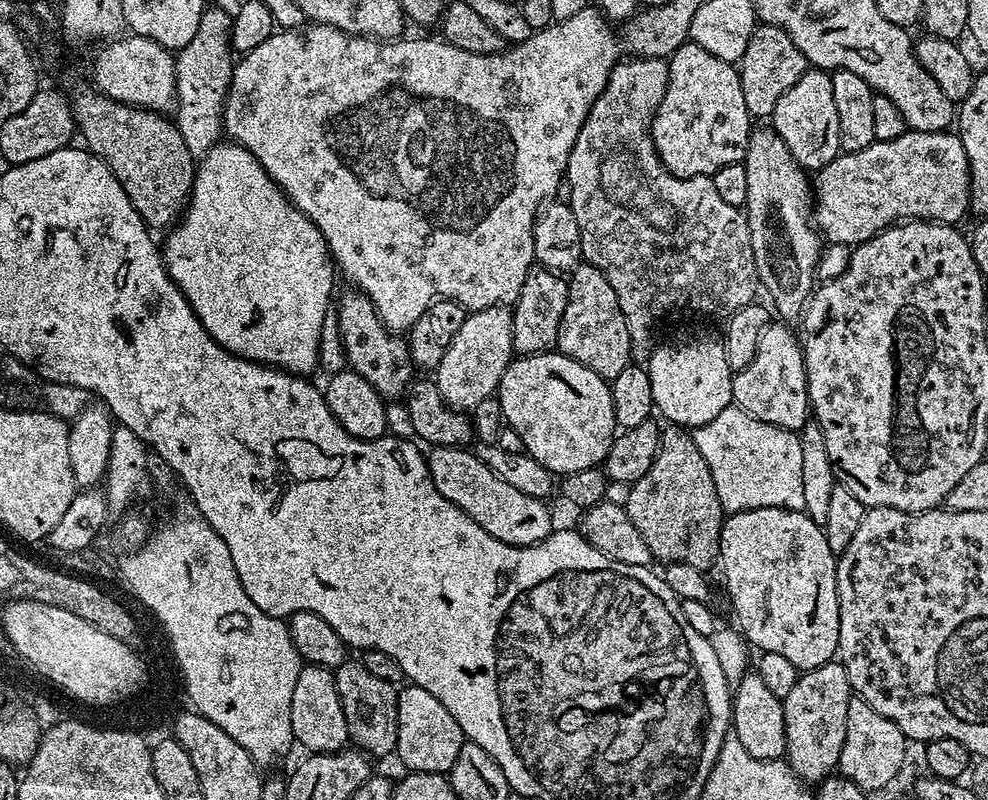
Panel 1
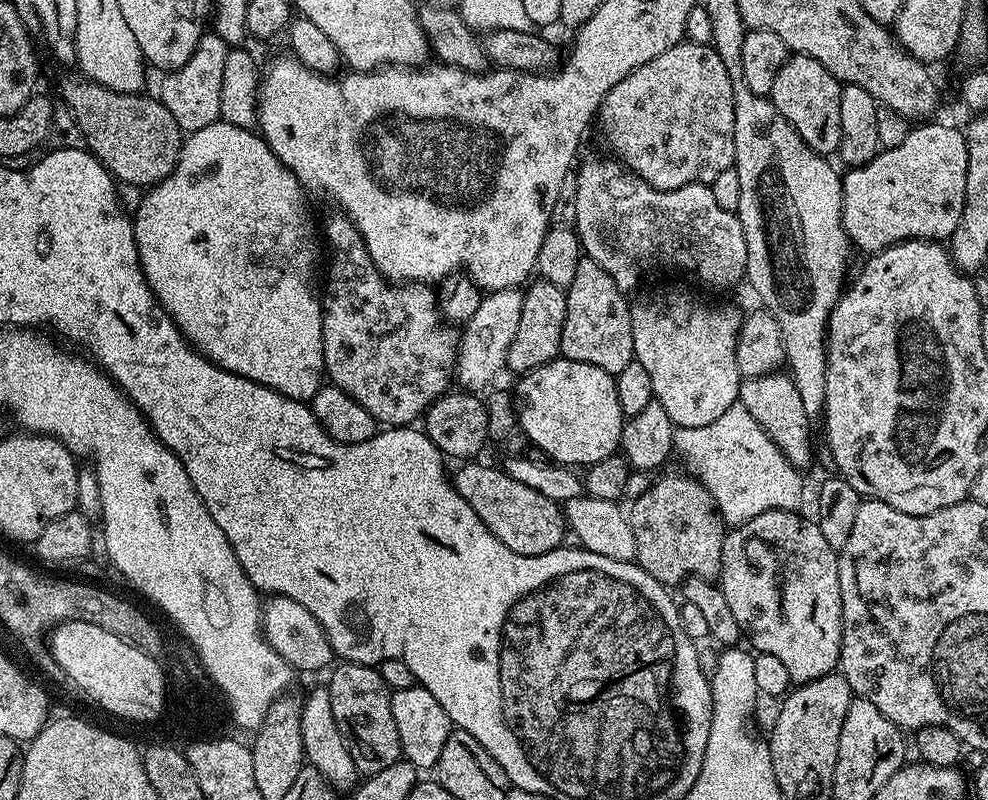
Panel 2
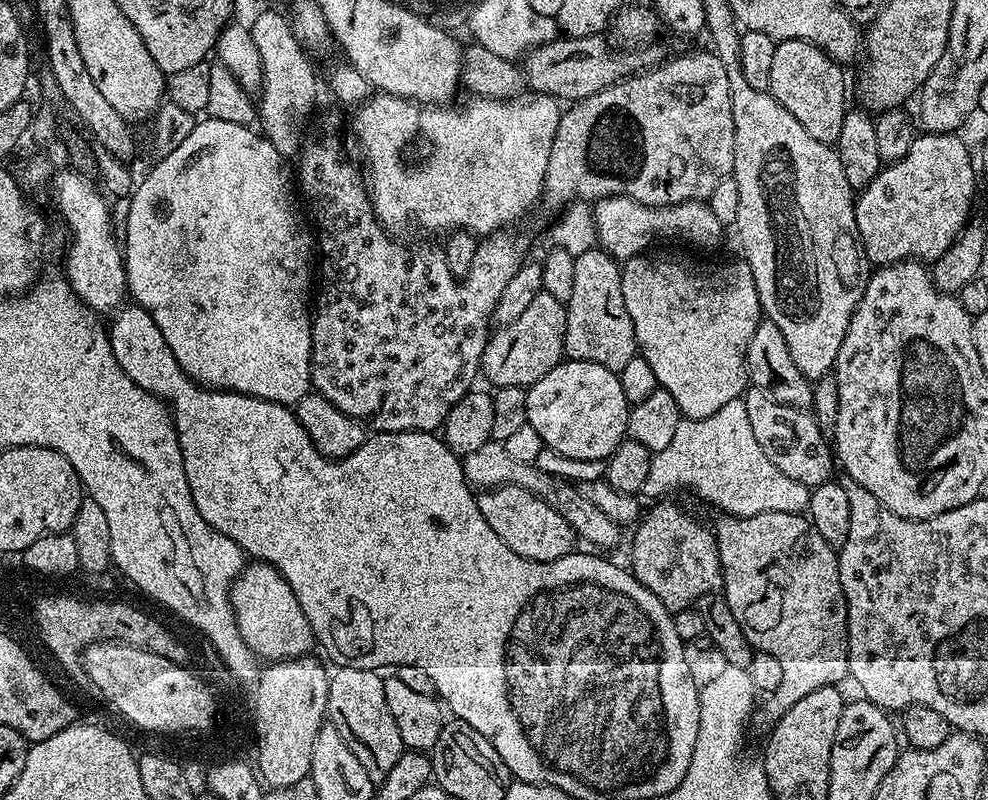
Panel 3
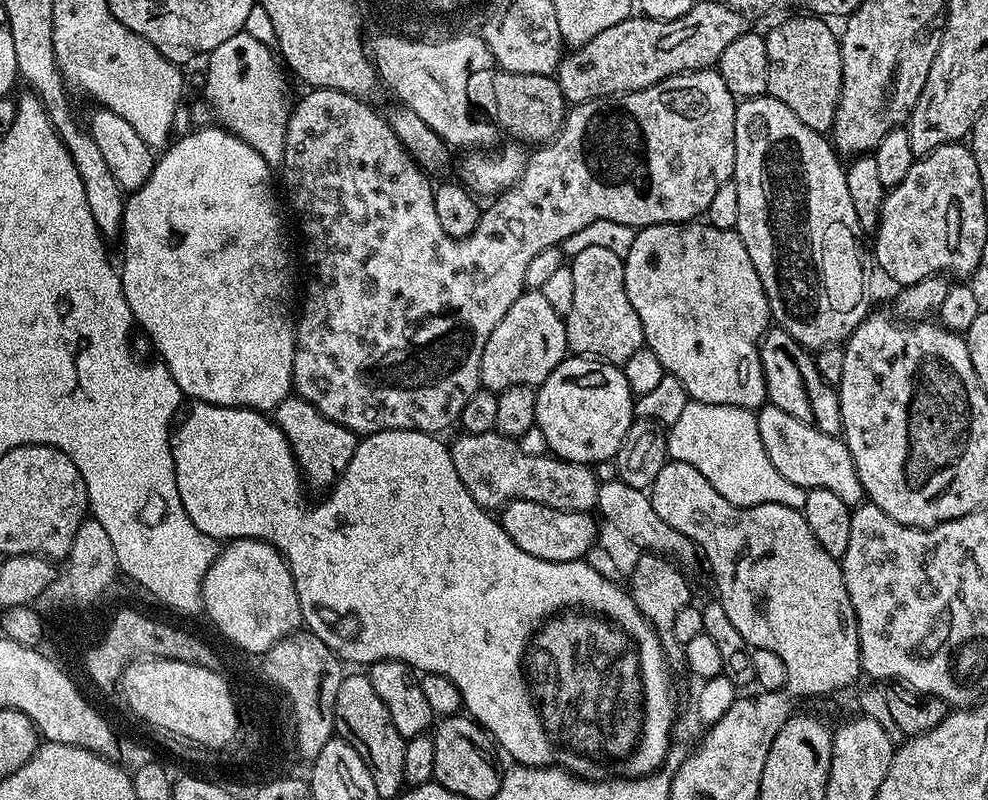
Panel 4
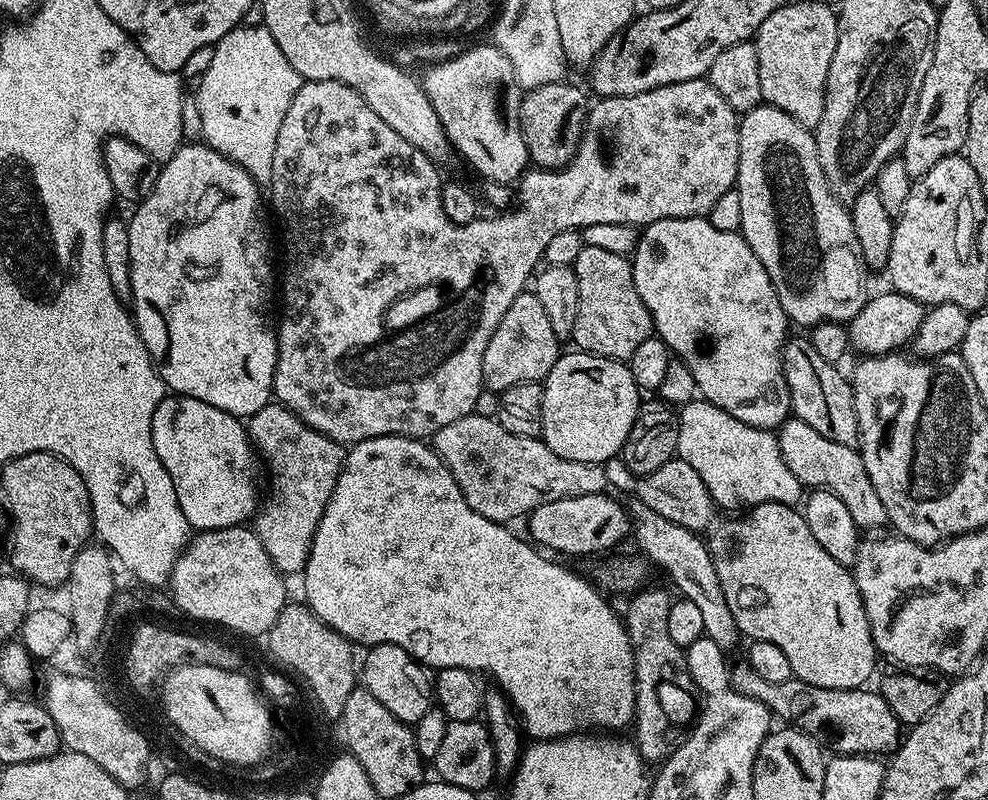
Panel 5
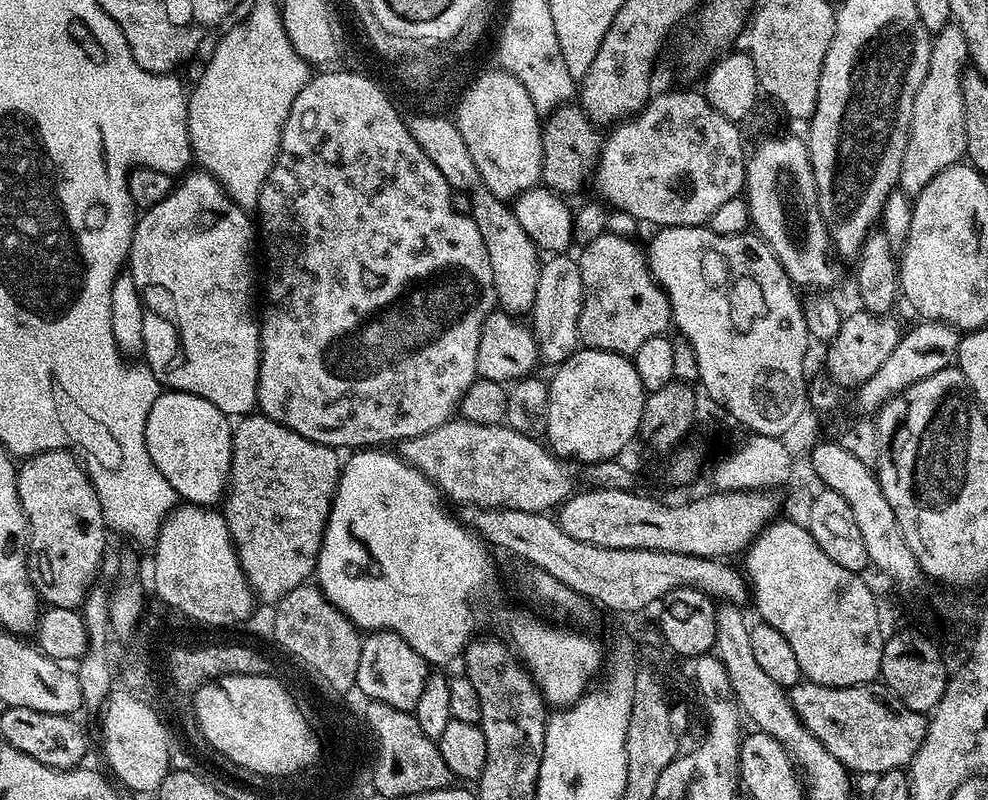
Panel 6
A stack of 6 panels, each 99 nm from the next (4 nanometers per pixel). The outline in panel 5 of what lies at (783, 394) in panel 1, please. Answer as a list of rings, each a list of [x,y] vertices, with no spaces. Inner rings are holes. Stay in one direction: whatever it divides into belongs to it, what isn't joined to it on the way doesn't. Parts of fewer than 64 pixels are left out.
[[[789,418],[780,425],[778,439],[782,458],[786,466],[790,466],[790,474],[794,474],[801,485],[812,490],[828,488],[838,494],[861,530],[880,530],[888,524],[886,506],[882,506],[882,498],[878,498],[878,490],[874,490],[874,482],[870,482],[870,474],[866,474],[866,466],[855,447],[830,442],[830,438],[822,438],[818,430],[810,430],[806,422],[795,418]]]

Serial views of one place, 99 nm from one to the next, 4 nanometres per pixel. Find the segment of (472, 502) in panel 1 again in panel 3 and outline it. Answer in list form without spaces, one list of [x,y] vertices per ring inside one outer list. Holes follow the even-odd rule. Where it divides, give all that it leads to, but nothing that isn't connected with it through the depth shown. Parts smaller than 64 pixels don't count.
[[[507,484],[501,488],[481,491],[476,501],[478,510],[482,510],[482,518],[486,518],[486,523],[490,525],[490,530],[494,530],[494,534],[498,534],[498,538],[502,538],[502,542],[506,542],[506,546],[522,558],[548,564],[568,555],[575,545],[572,543],[577,543],[578,537],[566,518],[562,518],[558,510],[554,510],[539,496],[530,494],[530,490]]]

